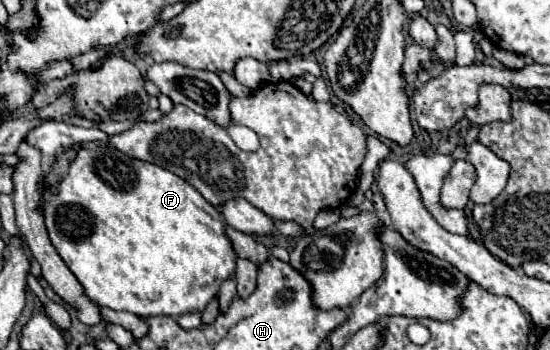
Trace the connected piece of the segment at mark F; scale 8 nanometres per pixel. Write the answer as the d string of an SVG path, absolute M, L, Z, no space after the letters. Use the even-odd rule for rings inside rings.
M89 145L77 147L77 155L75 155L75 159L71 159L67 175L55 187L45 189L45 193L43 193L43 215L45 215L45 227L49 229L51 243L57 249L59 257L65 261L65 265L71 269L71 273L77 277L77 281L83 285L85 295L95 305L101 305L101 307L109 307L115 311L129 311L129 313L135 313L141 317L155 317L155 315L177 317L177 315L191 313L191 311L203 311L205 305L209 303L209 299L219 293L221 281L235 273L235 251L231 247L231 241L223 233L223 221L219 221L219 211L213 205L209 205L201 197L201 193L197 189L193 189L187 181L183 181L181 177L177 177L171 171L161 169L153 163L131 159L111 145L103 145L103 147L95 147L95 149Z

